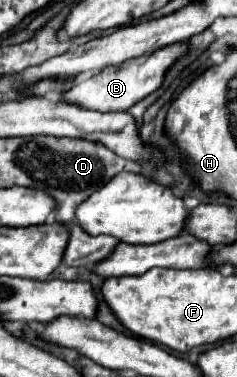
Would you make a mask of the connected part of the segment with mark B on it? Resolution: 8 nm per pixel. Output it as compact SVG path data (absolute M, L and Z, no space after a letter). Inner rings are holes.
M171 44L165 48L159 48L153 54L145 54L133 60L127 60L125 64L117 66L117 68L105 68L93 76L81 78L77 80L69 90L61 92L61 102L67 104L75 104L83 110L95 110L95 112L121 112L131 108L135 102L139 102L141 98L145 98L147 94L151 94L153 90L157 90L163 82L163 74L165 70L181 56L185 54L185 44Z

